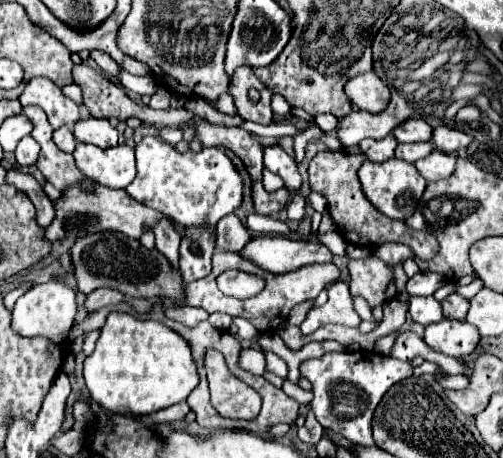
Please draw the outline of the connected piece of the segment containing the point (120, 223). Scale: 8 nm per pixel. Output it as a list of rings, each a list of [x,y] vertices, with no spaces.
[[[96,182],[90,184],[90,190],[82,190],[82,186],[70,186],[70,190],[64,190],[62,198],[54,202],[54,210],[56,216],[50,224],[50,230],[46,230],[46,238],[52,242],[60,238],[80,238],[82,234],[94,234],[102,230],[116,230],[138,240],[144,234],[144,230],[154,228],[158,220],[170,220],[178,230],[178,234],[186,236],[186,226],[174,222],[170,216],[158,210],[150,210],[148,206],[142,206],[140,202],[130,198],[122,188],[114,190],[114,188],[100,186]]]

